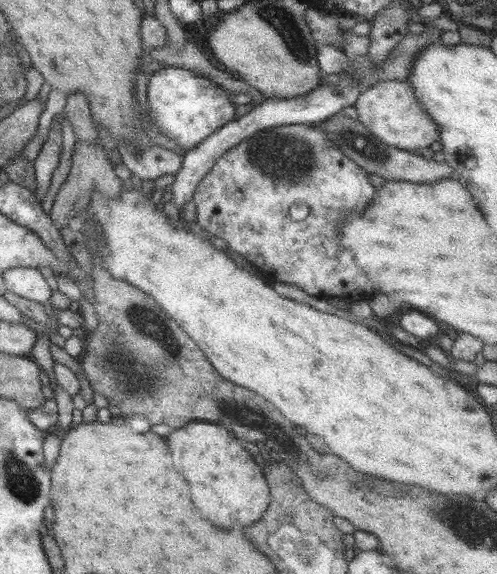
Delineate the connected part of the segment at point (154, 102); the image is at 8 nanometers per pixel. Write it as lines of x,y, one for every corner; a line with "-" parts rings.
164,66
153,71
146,87
148,118
151,119
152,128
175,141
179,148
188,151
235,118
236,104
225,95
226,92
191,70

